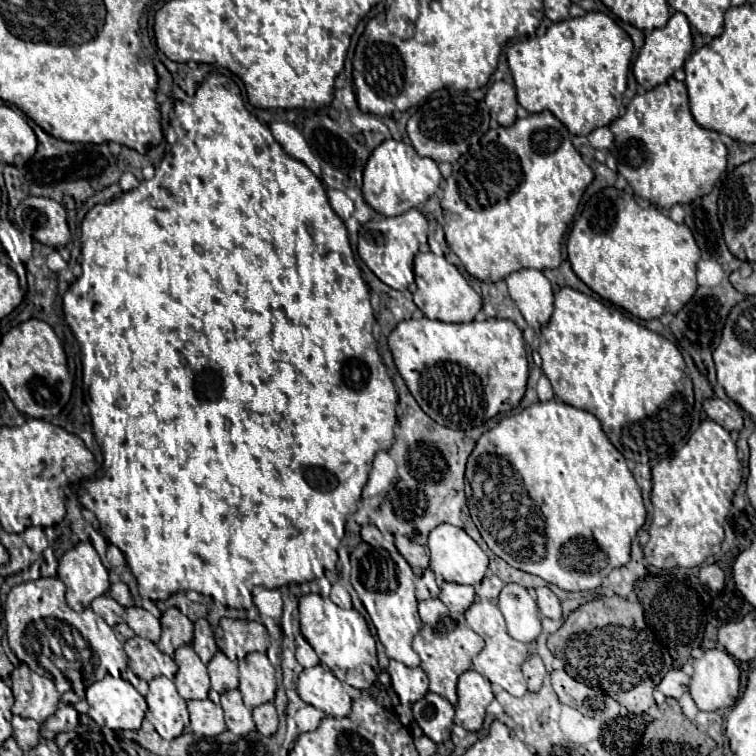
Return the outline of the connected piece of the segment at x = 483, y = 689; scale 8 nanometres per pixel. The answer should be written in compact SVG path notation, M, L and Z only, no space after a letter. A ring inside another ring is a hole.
M465 671L457 683L459 703L455 705L455 723L465 731L479 731L483 727L485 709L493 701L491 683L477 671Z

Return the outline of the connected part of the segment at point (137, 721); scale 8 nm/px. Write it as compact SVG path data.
M107 675L87 689L89 717L100 727L137 731L147 711L145 699L125 681Z

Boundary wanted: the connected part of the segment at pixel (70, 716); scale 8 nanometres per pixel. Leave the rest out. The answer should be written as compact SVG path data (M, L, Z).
M60 703L57 711L40 727L44 739L54 739L58 733L73 731L79 724L79 713L73 705Z

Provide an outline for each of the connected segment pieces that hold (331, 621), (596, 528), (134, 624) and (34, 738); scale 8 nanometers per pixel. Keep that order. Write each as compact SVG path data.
M309 593L299 599L299 619L301 633L311 643L321 663L327 665L337 679L361 691L367 691L377 681L379 665L375 639L363 615L359 615L355 609L341 609L331 599L323 599L317 593Z
M559 399L535 403L483 433L467 461L465 493L471 519L489 549L511 567L537 575L563 591L597 589L615 567L627 565L631 541L647 517L641 489L625 457L605 437L599 419Z
M127 607L125 609L125 623L143 639L149 639L153 643L159 641L161 635L161 625L159 619L155 619L149 611L143 607Z
M13 715L13 739L17 741L17 745L23 751L29 751L33 747L37 747L39 743L39 723L33 719L25 719L19 715Z

